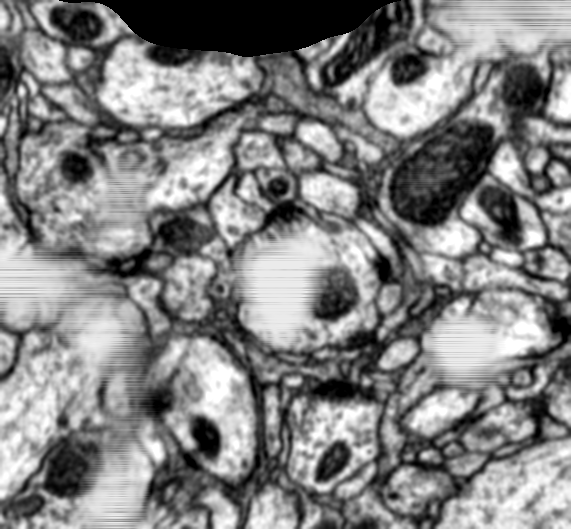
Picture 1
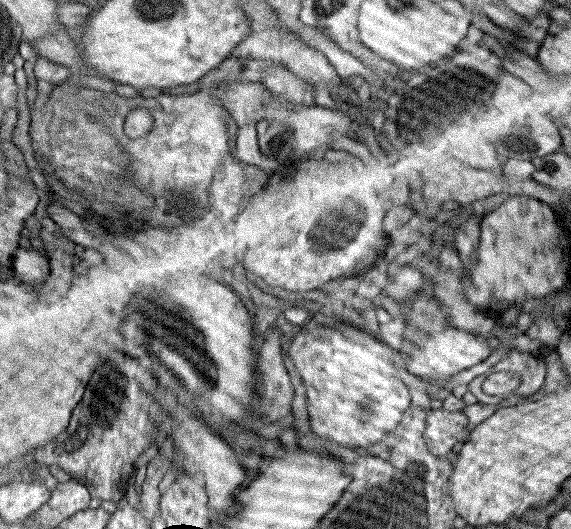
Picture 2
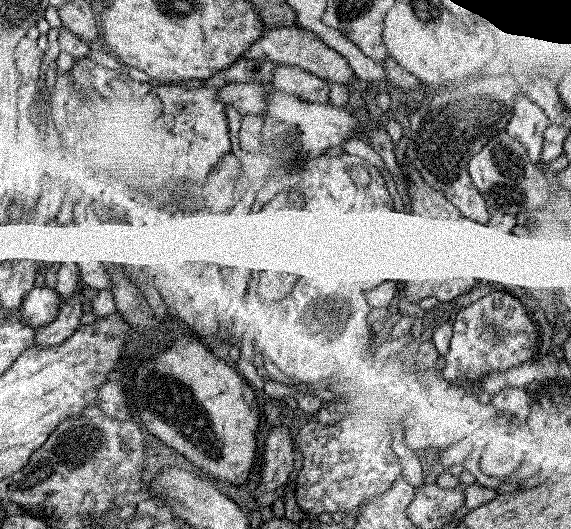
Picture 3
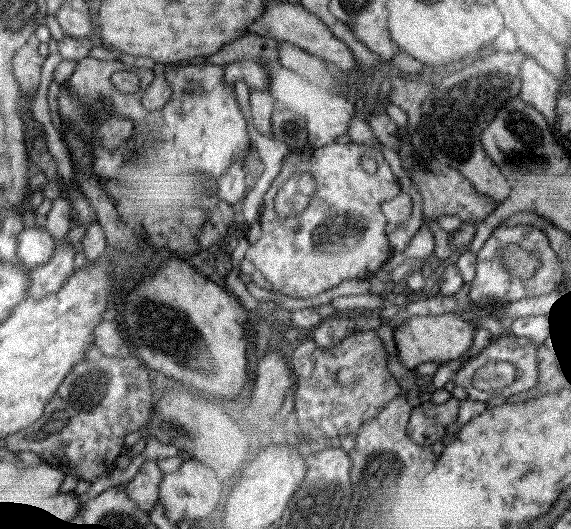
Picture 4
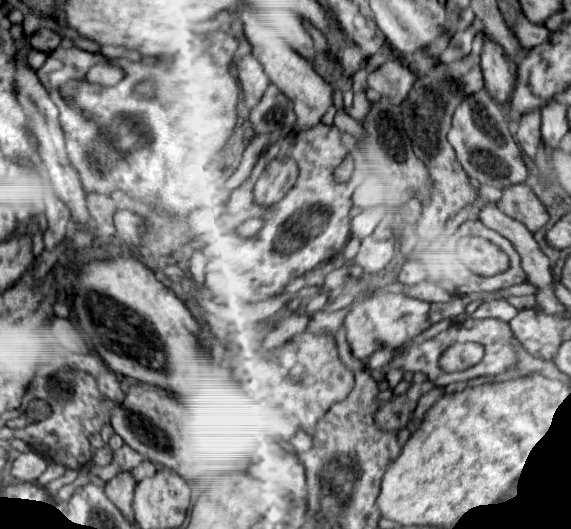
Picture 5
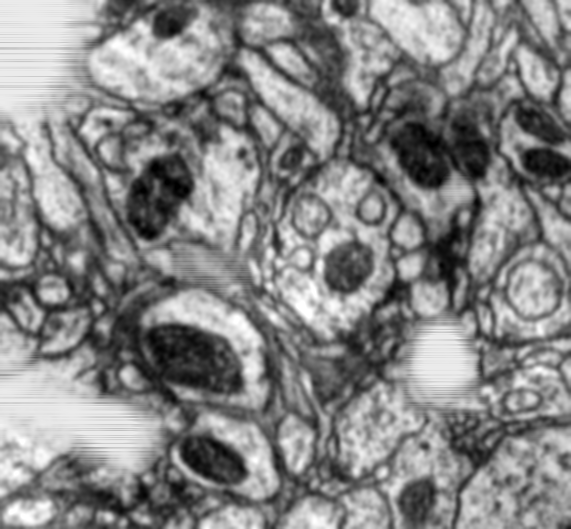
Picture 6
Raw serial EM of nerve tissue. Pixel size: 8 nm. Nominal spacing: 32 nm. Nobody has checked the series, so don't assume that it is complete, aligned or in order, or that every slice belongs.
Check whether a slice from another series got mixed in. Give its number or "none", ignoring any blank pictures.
none

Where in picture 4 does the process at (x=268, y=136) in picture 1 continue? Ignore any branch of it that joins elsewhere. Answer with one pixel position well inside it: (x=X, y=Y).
(x=246, y=71)

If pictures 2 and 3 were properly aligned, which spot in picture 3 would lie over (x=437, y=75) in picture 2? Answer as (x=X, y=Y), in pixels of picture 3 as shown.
(x=458, y=98)

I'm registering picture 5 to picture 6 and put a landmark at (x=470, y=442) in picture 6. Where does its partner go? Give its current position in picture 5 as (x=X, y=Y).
(x=401, y=412)

